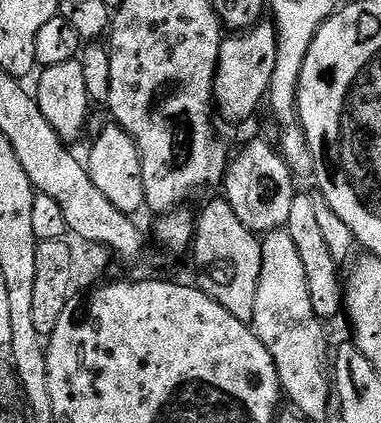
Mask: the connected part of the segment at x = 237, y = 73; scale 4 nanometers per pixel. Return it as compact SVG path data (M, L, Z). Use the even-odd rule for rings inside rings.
M261 21L247 31L232 33L224 40L218 53L218 69L216 70L216 94L214 107L228 123L240 123L248 119L265 102L271 74L274 73L278 58L278 41L276 29L268 21Z

